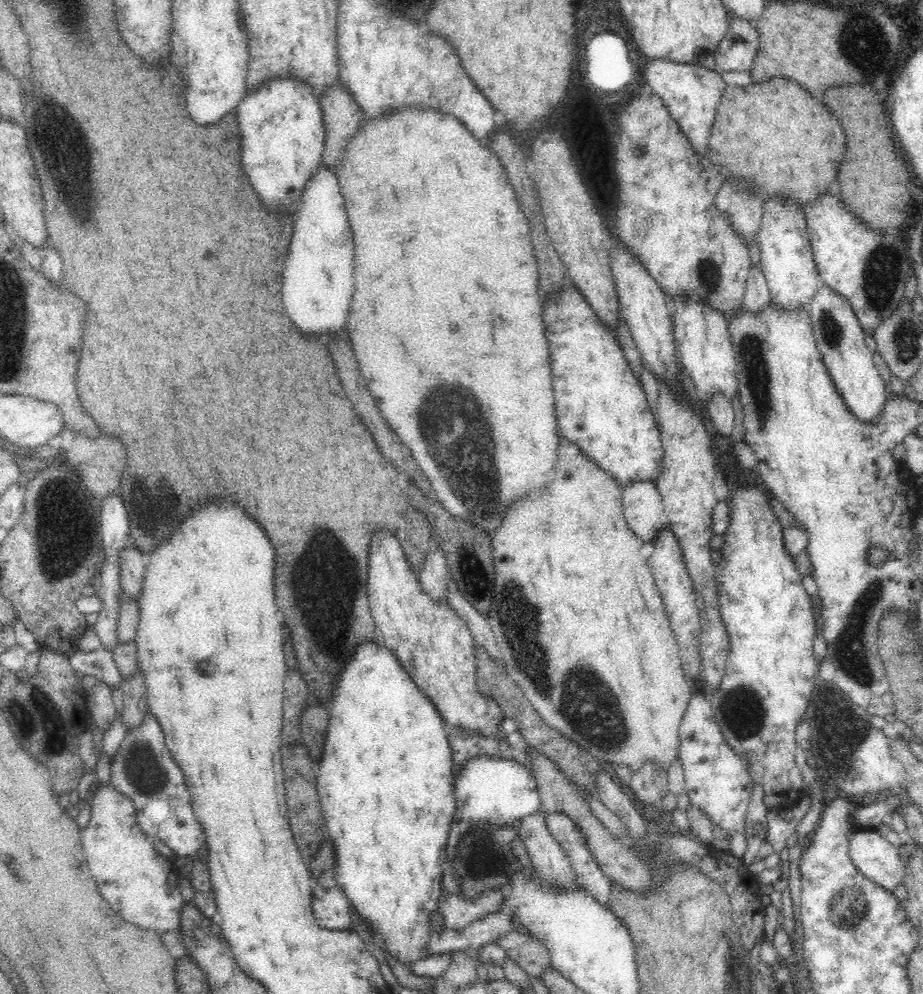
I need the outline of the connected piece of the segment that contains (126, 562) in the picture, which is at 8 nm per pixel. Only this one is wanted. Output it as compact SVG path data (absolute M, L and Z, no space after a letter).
M129 545L121 553L120 584L122 594L137 602L143 589L146 566L150 556L140 554L136 547Z

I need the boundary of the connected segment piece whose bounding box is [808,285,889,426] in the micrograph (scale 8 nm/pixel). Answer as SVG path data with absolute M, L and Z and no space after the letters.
M821 285L819 292L812 297L808 311L812 334L822 357L824 369L828 371L832 384L844 399L844 405L863 424L871 424L871 426L876 424L883 413L889 390L874 365L873 353L864 342L866 336L854 315L852 305L848 305L844 297Z

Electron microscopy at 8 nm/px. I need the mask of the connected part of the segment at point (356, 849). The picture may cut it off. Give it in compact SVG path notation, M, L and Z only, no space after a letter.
M379 641L376 644L375 642L364 642L364 644L360 644L360 646L356 648L356 654L349 659L346 666L343 668L343 671L340 672L340 678L338 678L338 682L336 682L336 690L334 690L334 693L331 694L331 702L328 707L331 717L329 718L327 732L325 733L326 738L324 743L324 754L322 754L322 758L320 758L320 760L316 763L316 784L317 793L319 794L319 803L321 804L323 826L327 827L327 839L331 842L334 850L335 858L332 870L334 871L337 885L350 901L355 924L359 924L360 922L365 924L369 931L373 933L373 936L376 936L376 942L380 942L378 945L384 950L384 952L386 952L386 954L388 953L392 958L395 958L398 962L405 964L406 967L409 968L409 966L413 965L414 962L424 961L426 957L430 957L427 944L429 943L429 938L432 933L432 927L429 920L430 915L433 912L438 913L440 899L444 896L444 887L441 885L441 882L443 881L443 869L446 866L447 860L447 842L451 831L450 827L452 821L455 819L454 786L452 786L452 752L447 738L448 734L444 730L444 721L442 721L440 713L436 712L436 707L432 706L432 701L428 700L428 697L426 697L426 695L424 695L424 693L416 687L412 678L409 678L409 675L406 671L404 671L404 667L402 667L402 665L398 663L398 660L396 660L396 656L392 652L389 652L383 644L379 643Z

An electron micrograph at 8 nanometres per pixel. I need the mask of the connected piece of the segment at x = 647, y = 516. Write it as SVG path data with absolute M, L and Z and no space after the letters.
M636 481L622 489L623 515L628 528L644 544L654 542L656 535L667 526L668 517L664 514L662 497L658 493L657 483L652 481Z

